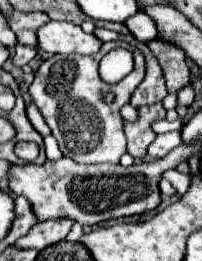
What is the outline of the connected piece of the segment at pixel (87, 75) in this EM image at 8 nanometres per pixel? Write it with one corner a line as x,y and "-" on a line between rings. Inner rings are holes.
111,41
103,43
103,47
89,57
83,55
53,55
45,59
35,73
35,81
29,87
31,99
39,107
41,115
45,117
47,125
51,127
53,137
59,141
59,147
63,155
71,157
79,163
119,163
121,155
127,151
127,139
123,133
123,119
119,115
119,109
129,103
131,93
145,77
145,57
143,53
133,47
127,41
-
123,47
133,53
135,67
133,71
119,81
117,85
105,85
99,79
97,67
103,55
107,55
111,49
-
113,93
115,101
105,103
103,95

